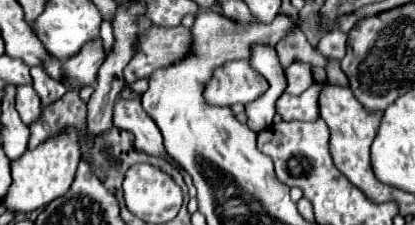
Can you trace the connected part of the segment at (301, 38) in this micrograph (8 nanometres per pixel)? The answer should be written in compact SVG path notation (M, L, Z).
M291 28L289 34L285 38L279 40L279 44L275 46L281 64L287 68L289 64L301 60L301 62L309 62L315 64L319 68L325 68L327 65L327 58L323 58L321 54L315 52L315 48L309 44L309 40L305 38L305 34L301 32L301 28Z

